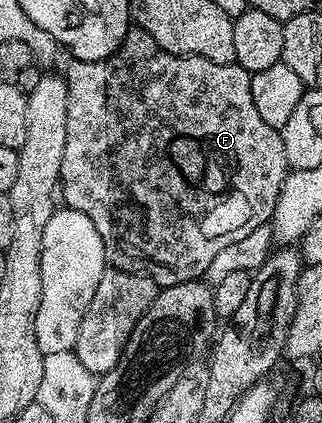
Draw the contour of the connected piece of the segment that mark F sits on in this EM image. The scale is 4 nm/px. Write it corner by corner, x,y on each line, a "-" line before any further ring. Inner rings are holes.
136,26
130,27
117,52
109,59
99,62
73,60
70,65
63,72
67,86
67,142
63,146
59,191
65,199
64,207
79,210
79,214
87,214
87,218
95,222
95,230
99,230
99,238
103,238
106,253
112,257
112,267
125,272
144,272
161,288
170,288
179,282
204,277
218,253
246,238
256,227
263,227
272,221
275,202
290,166
280,131
267,126
267,122
259,118
259,110
255,110
248,70
236,62
220,64
202,56
176,56
173,52
162,52
151,34

